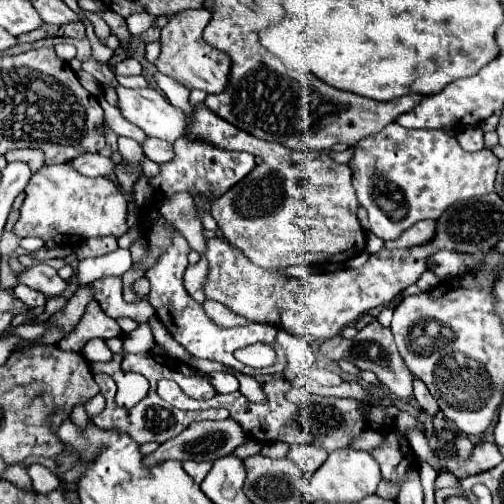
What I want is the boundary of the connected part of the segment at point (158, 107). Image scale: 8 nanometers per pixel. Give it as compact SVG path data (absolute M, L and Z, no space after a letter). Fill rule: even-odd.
M116 86L116 94L118 94L118 108L120 108L122 116L128 122L136 124L140 130L144 130L146 136L174 142L178 138L178 134L184 130L184 114L178 108L174 108L172 104L168 104L168 100L154 88L132 90L132 88L124 88L124 86Z

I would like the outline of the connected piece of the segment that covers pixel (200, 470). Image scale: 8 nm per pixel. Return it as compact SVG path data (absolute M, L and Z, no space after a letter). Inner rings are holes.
M186 460L184 462L184 470L194 478L196 484L200 484L204 480L204 476L208 474L208 470L212 468L212 462L192 462L192 460Z

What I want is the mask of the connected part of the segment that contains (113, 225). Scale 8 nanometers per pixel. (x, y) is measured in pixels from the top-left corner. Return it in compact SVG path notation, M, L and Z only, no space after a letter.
M70 162L64 164L52 164L42 166L28 182L26 186L26 198L20 208L20 220L16 222L14 230L18 236L38 236L46 242L58 242L72 246L78 240L84 238L96 238L96 236L122 236L128 230L128 200L122 194L122 190L110 180L110 178L90 178L80 174Z

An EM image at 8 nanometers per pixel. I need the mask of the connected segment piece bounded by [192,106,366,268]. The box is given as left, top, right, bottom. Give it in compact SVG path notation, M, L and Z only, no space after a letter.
M200 106L194 112L192 136L204 138L226 150L242 150L268 158L262 160L262 164L258 164L244 180L232 186L224 196L216 198L210 206L210 212L218 222L220 232L232 246L240 248L252 262L264 268L286 268L296 264L320 266L326 262L344 262L364 252L366 238L362 238L362 226L356 218L358 200L352 186L352 172L348 164L334 162L326 152L304 153L304 150L288 150L276 142L266 142L256 136L250 136L248 132L238 130L236 126L208 112L206 106Z

